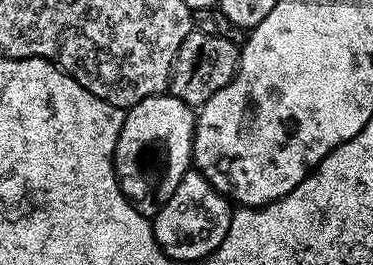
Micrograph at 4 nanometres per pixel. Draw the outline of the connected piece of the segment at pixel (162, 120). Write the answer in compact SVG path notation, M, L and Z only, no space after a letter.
M172 92L152 94L125 110L123 128L115 144L113 167L123 196L140 214L146 216L158 214L164 202L175 192L175 188L179 188L179 180L183 180L193 161L193 129L196 126L194 107L176 98Z

